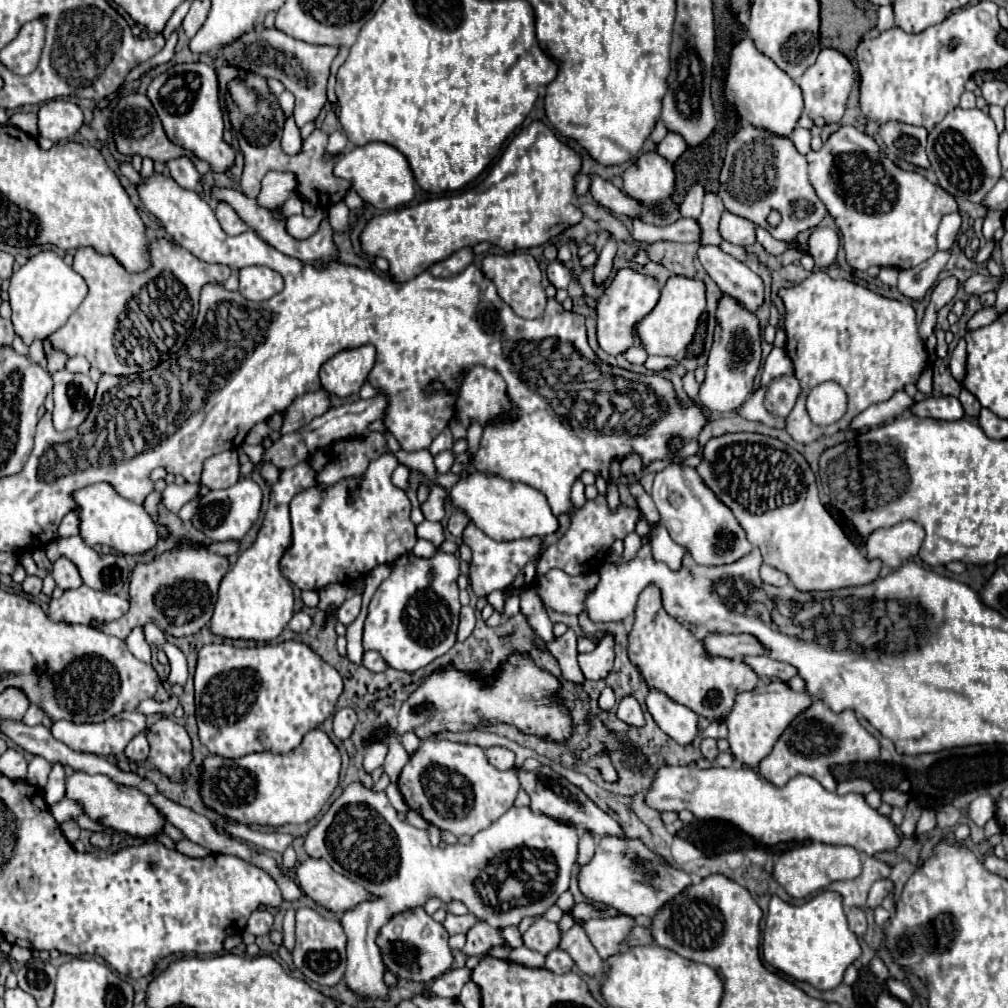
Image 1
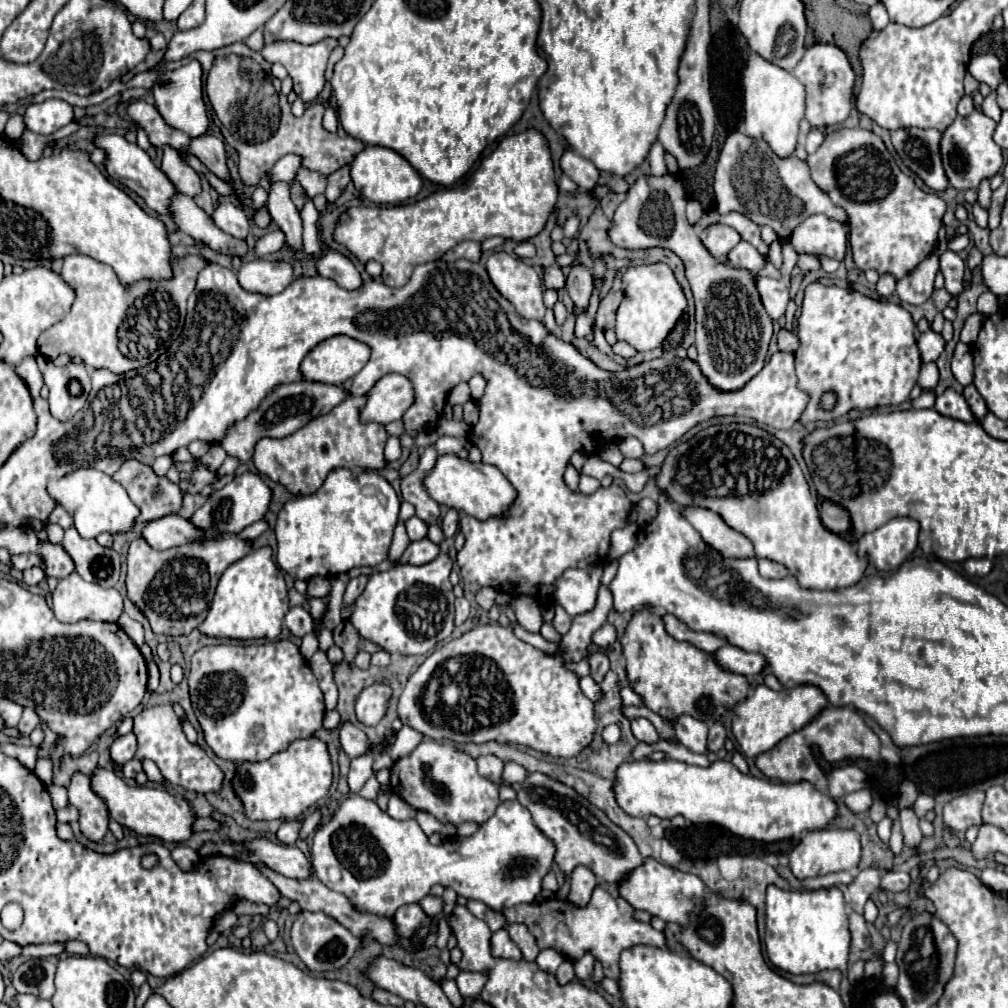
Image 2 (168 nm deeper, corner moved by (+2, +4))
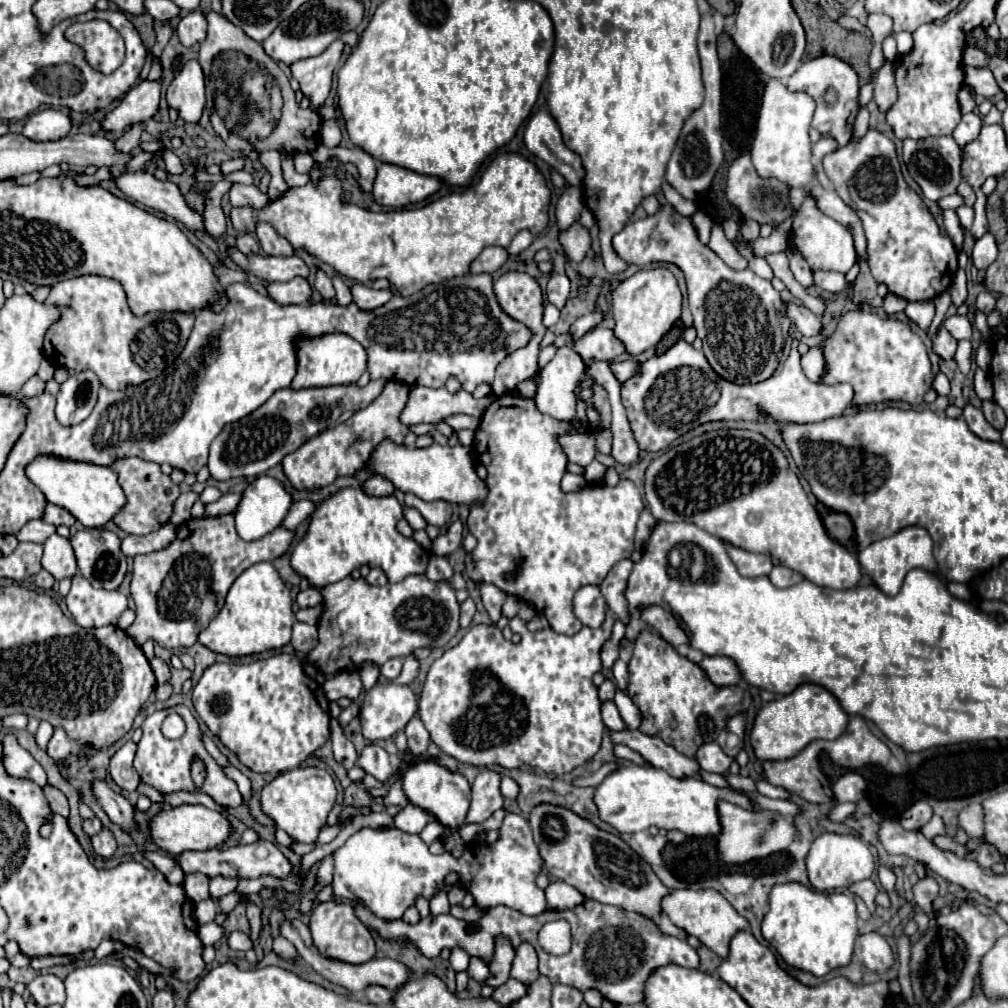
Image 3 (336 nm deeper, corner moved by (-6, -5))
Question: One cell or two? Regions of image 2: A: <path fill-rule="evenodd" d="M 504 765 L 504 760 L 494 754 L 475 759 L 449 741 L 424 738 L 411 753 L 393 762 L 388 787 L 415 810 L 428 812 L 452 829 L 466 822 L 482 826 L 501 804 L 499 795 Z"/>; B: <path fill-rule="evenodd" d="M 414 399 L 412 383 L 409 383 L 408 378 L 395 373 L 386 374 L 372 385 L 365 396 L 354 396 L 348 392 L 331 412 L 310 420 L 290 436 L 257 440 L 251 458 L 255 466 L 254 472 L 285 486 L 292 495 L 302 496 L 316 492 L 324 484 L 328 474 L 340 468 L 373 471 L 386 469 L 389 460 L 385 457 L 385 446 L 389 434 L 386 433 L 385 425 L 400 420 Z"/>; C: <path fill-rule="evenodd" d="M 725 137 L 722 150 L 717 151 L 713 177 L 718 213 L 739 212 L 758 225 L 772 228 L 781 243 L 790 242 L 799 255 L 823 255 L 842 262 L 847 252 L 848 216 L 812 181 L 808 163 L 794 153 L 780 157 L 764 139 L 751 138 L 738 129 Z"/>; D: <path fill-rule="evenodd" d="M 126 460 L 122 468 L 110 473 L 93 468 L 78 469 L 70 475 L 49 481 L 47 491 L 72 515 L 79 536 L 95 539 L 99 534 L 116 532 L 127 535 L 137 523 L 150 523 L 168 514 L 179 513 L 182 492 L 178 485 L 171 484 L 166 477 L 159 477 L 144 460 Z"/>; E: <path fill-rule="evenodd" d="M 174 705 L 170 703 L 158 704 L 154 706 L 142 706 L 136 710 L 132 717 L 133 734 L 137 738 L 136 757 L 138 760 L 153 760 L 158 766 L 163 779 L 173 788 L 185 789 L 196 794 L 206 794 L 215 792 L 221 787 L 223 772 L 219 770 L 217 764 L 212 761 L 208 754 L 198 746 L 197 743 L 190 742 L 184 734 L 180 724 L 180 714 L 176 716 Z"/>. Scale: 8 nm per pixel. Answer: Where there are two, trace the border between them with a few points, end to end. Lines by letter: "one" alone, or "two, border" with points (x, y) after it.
A: two, border (476, 759), (478, 771), (500, 784)
B: two, border (365, 396), (358, 419), (362, 422), (376, 421), (384, 425)
C: two, border (845, 224), (824, 213), (812, 214), (805, 218), (790, 233), (788, 241)
D: two, border (112, 473), (111, 475), (125, 489), (129, 499), (139, 509), (137, 522)
E: one

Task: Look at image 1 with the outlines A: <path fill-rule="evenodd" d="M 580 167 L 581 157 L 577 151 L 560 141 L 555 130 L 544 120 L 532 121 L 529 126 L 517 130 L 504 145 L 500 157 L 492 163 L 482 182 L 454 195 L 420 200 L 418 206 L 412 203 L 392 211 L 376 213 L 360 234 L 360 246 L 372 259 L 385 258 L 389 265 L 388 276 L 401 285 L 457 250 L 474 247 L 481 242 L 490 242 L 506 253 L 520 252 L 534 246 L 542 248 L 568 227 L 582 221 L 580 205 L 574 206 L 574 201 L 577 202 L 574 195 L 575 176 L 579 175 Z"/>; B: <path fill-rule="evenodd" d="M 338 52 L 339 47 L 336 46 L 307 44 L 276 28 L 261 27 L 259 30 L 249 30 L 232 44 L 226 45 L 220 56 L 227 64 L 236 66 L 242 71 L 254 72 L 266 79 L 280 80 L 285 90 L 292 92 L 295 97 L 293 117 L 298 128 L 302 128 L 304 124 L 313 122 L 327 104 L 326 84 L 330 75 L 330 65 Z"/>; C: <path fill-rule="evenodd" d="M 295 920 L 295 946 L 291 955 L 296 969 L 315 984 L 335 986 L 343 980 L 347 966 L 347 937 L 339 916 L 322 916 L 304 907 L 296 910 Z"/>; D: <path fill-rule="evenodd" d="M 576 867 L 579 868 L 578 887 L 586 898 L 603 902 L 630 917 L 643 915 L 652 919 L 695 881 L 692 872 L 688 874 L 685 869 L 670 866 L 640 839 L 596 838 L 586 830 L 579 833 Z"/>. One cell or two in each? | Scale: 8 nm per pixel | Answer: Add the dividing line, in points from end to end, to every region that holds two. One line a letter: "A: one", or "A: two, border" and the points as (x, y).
A: one
B: one
C: one
D: two, border (596, 838), (594, 853), (591, 859), (578, 867)

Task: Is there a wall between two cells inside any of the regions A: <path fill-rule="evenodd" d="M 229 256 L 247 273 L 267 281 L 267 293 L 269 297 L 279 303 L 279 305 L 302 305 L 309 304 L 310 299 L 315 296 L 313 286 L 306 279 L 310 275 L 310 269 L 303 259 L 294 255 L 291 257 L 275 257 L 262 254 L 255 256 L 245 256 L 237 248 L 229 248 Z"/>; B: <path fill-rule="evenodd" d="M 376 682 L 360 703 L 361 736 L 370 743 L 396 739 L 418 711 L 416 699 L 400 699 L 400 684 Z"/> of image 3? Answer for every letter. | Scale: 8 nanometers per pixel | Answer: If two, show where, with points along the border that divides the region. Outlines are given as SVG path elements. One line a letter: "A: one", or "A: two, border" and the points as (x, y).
A: two, border (305, 278), (303, 276), (294, 276), (286, 281), (273, 281), (268, 284)
B: one

